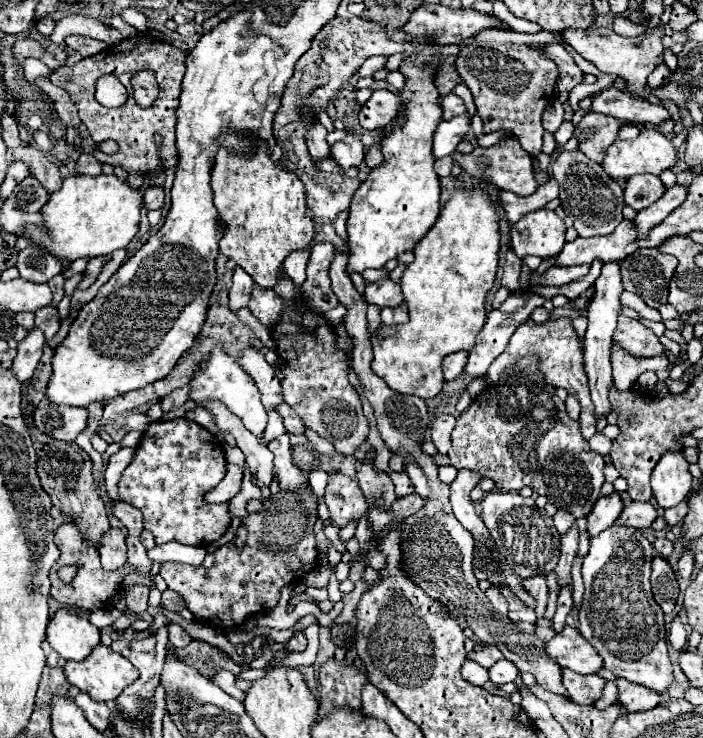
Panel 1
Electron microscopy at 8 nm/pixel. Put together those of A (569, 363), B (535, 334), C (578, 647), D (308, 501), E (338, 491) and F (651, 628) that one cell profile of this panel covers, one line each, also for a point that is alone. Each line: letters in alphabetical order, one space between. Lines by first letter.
A B
C
D
E
F

